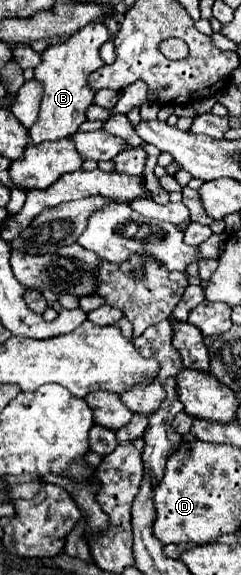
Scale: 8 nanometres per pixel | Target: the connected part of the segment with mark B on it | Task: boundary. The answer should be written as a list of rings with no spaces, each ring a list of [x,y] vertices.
[[[91,22],[79,32],[75,32],[67,42],[51,46],[43,52],[41,66],[35,68],[35,78],[43,84],[43,100],[37,122],[29,128],[33,144],[45,140],[61,140],[73,136],[79,126],[87,120],[87,108],[93,104],[95,90],[89,88],[89,76],[103,66],[99,58],[99,48],[109,40],[109,30],[101,22]]]

